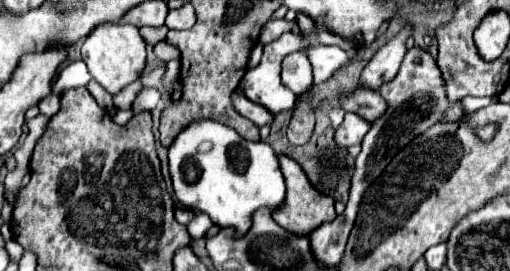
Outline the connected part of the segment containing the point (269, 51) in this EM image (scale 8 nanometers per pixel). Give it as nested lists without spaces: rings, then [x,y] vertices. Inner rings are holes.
[[[316,19],[314,23],[316,23],[316,35],[284,33],[280,39],[276,39],[276,41],[272,41],[272,43],[264,45],[264,53],[262,53],[260,63],[258,63],[254,69],[248,69],[248,73],[244,75],[244,85],[246,85],[246,91],[244,91],[244,93],[248,95],[250,101],[256,101],[256,103],[268,107],[274,115],[280,113],[280,111],[292,109],[292,105],[294,105],[294,101],[296,101],[296,95],[294,95],[288,87],[284,87],[282,81],[280,81],[280,63],[282,63],[282,59],[284,59],[288,53],[292,53],[292,51],[296,51],[296,49],[306,49],[306,45],[310,45],[310,43],[312,43],[312,45],[316,45],[316,43],[322,43],[322,45],[340,45],[340,47],[344,47],[344,49],[348,49],[348,51],[354,51],[356,45],[360,43],[360,37],[354,37],[354,41],[340,41],[340,37],[328,33],[328,29],[326,29],[326,25],[324,25],[324,19]]]

